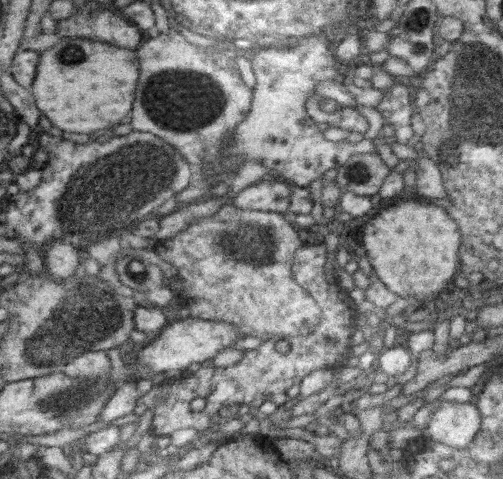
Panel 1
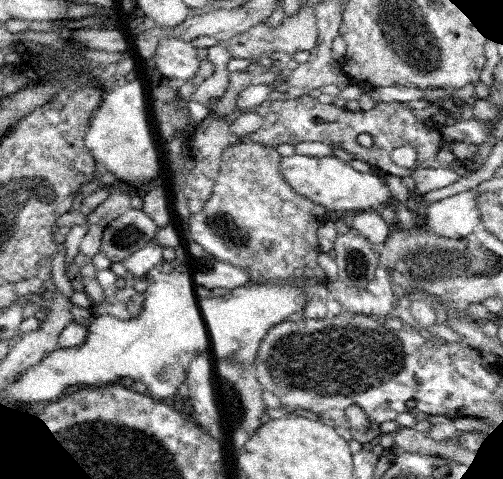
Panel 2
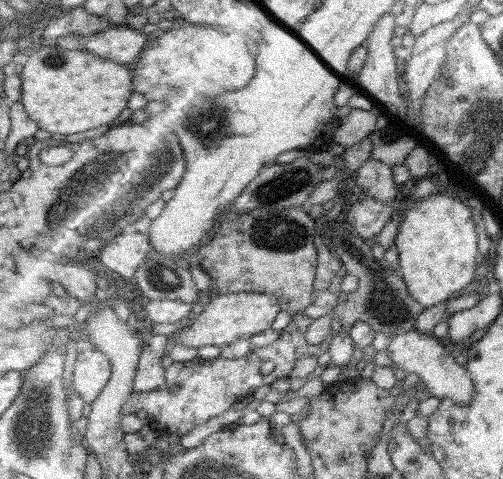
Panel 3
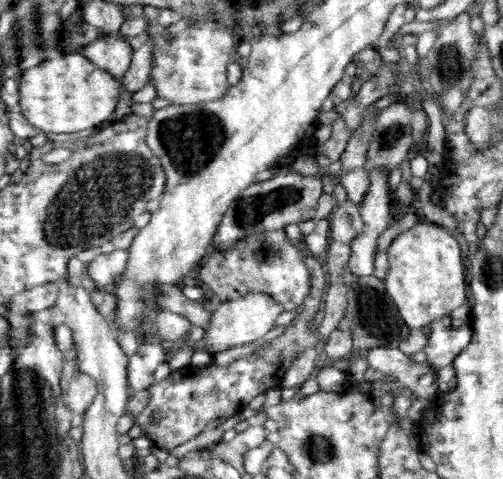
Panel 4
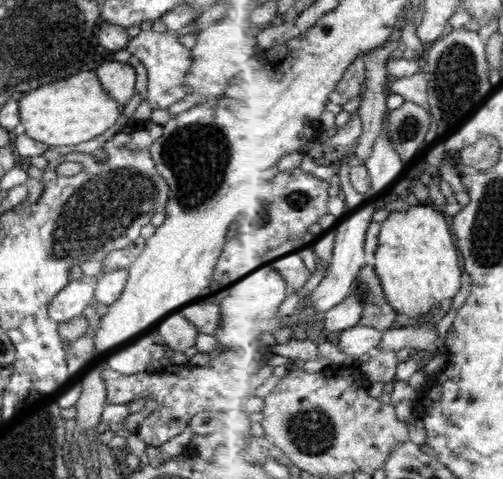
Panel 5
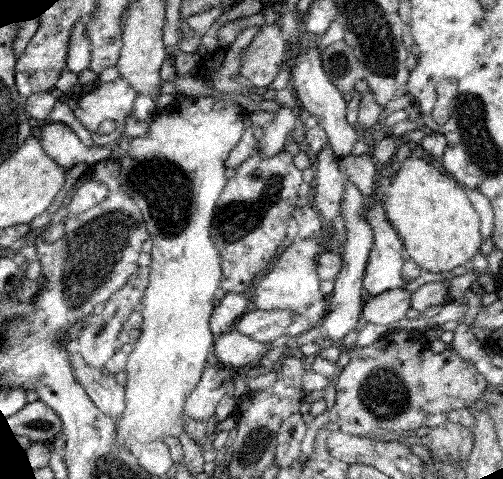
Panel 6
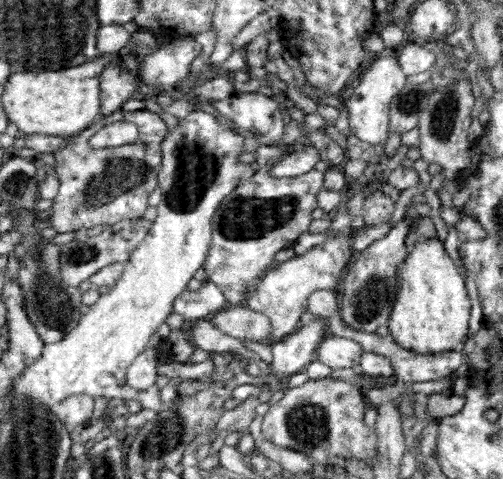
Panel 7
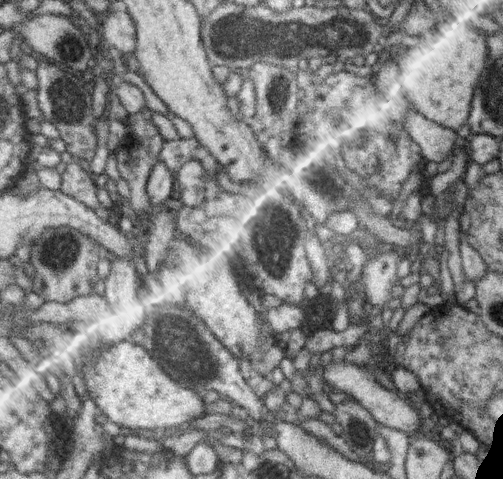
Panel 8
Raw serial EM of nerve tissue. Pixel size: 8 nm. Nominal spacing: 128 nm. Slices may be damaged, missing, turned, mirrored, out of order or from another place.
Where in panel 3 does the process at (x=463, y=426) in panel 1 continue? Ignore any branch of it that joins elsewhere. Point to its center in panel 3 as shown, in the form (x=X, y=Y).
(x=419, y=355)

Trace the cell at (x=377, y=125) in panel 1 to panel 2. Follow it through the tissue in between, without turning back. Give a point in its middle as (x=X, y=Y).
(x=181, y=314)

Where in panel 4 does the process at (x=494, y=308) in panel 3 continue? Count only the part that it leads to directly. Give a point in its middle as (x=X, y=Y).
(x=446, y=344)

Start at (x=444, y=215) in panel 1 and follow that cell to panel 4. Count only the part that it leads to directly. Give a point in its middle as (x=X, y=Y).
(x=425, y=281)

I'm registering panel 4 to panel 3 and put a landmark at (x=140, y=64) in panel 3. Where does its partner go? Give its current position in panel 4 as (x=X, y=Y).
(x=136, y=68)

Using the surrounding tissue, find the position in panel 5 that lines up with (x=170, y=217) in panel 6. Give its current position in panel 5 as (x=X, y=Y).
(x=192, y=202)

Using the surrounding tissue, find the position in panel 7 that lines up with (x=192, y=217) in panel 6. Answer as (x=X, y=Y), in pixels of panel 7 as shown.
(x=206, y=195)

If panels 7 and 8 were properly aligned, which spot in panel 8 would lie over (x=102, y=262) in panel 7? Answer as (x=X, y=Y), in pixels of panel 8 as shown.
(x=261, y=94)

